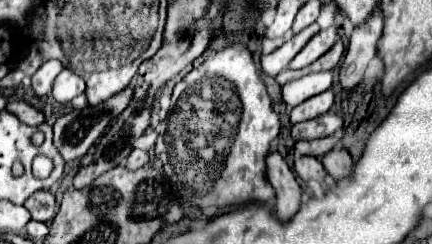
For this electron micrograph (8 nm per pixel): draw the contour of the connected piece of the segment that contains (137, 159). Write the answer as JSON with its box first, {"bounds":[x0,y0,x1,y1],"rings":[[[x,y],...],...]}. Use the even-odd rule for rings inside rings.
{"bounds":[124,148,150,170],"rings":[[[136,148],[136,150],[132,150],[130,156],[124,160],[124,166],[128,166],[130,170],[138,170],[138,168],[142,168],[142,166],[148,164],[148,162],[150,162],[150,154],[148,154],[146,150]]]}

